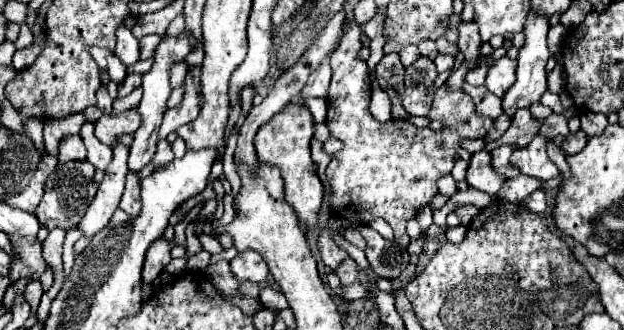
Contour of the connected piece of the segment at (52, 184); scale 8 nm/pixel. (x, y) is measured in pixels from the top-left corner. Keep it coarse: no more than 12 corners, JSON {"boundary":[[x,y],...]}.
{"boundary":[[65,162],[35,212],[49,230],[77,228],[95,198],[95,168]]}

